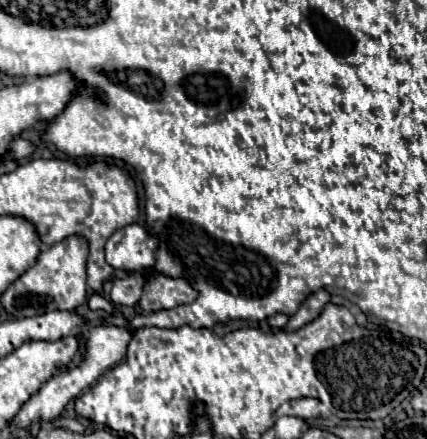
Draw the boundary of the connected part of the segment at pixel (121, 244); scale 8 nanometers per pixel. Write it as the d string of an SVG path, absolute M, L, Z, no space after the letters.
M132 223L118 229L106 243L106 261L114 269L140 271L150 269L156 263L158 237L154 237L144 225Z

